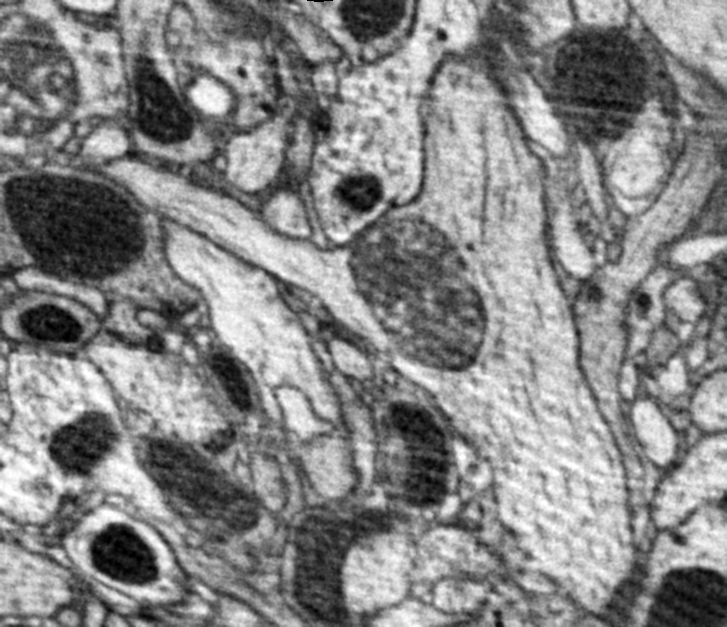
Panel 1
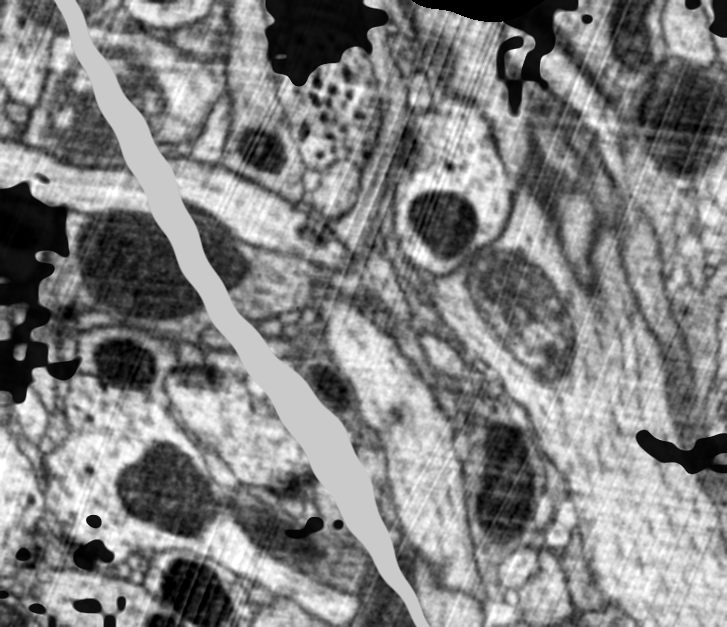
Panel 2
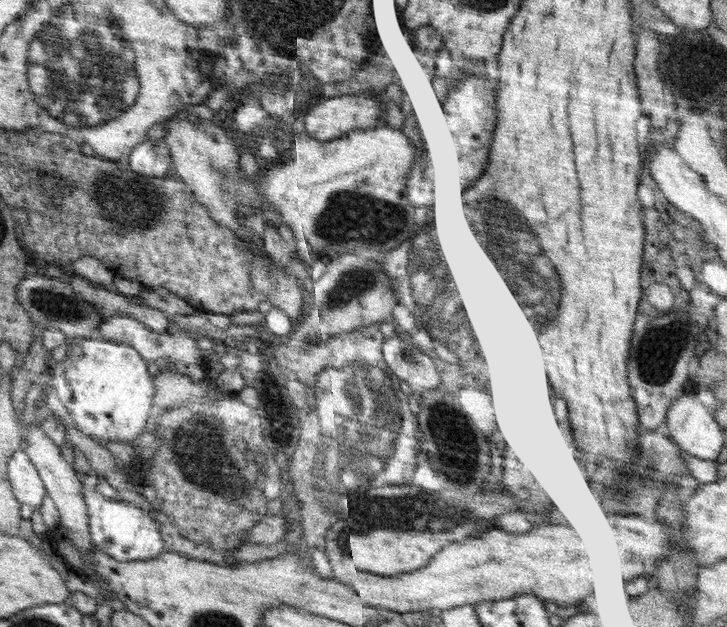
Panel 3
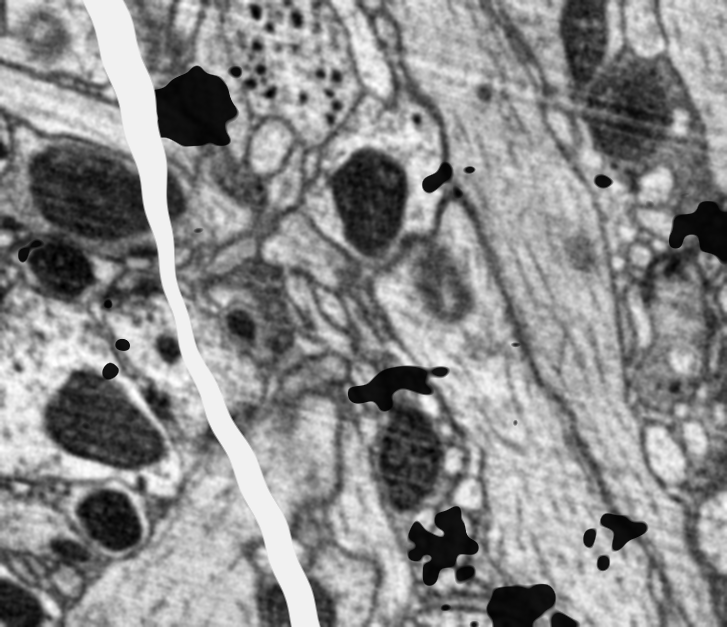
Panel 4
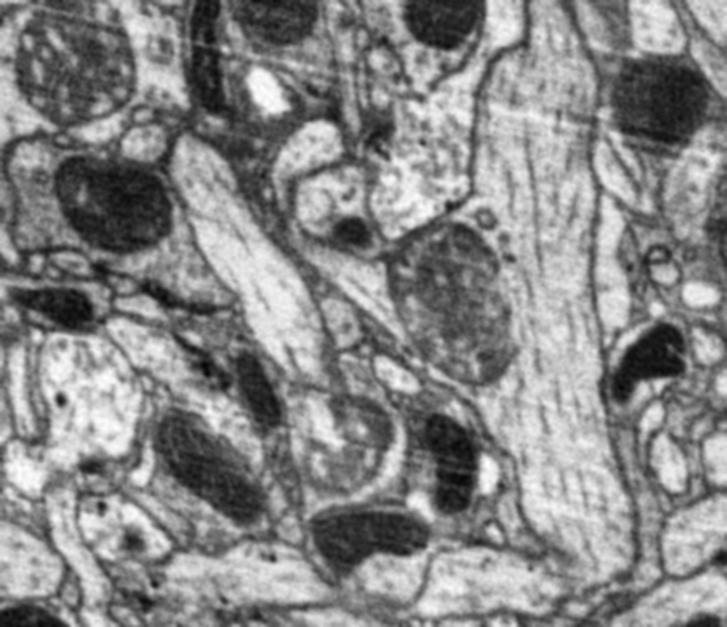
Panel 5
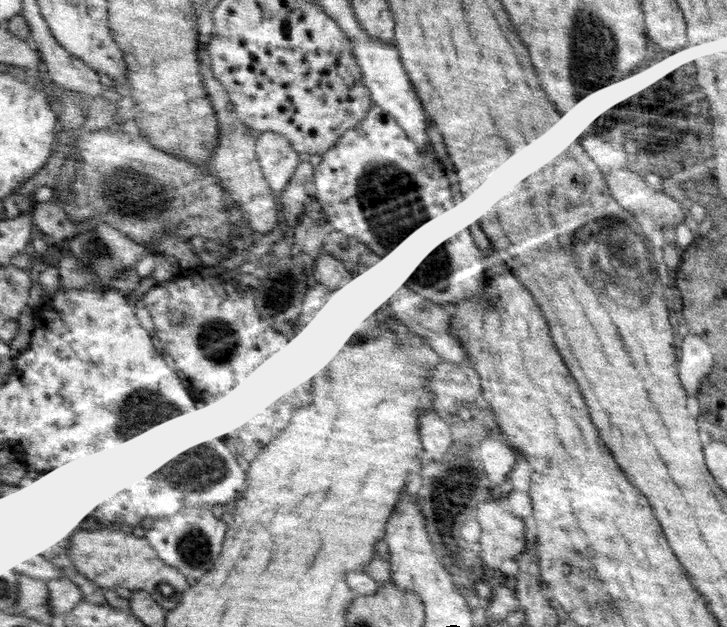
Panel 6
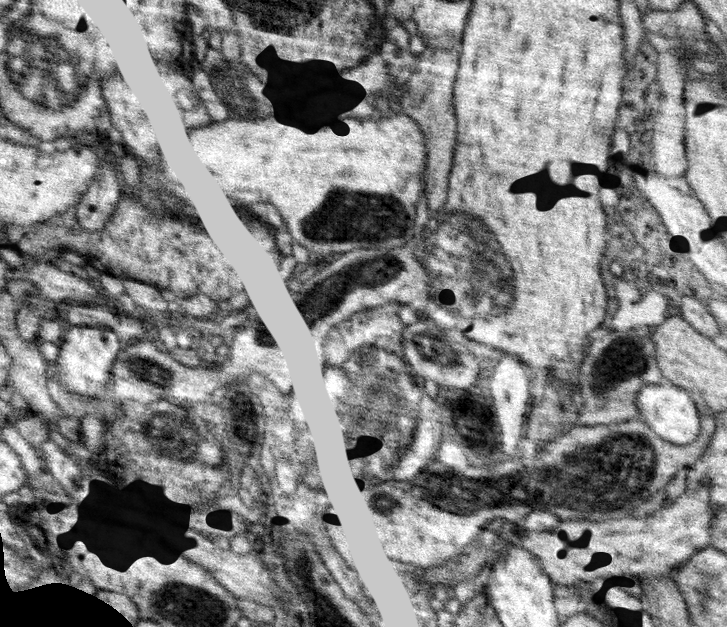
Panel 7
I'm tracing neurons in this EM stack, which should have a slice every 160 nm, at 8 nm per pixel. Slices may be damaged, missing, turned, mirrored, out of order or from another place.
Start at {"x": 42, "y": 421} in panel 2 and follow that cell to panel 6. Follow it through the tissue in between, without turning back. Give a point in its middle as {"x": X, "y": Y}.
{"x": 9, "y": 291}

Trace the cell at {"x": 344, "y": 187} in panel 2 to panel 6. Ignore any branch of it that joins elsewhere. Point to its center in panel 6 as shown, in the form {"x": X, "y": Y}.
{"x": 280, "y": 162}

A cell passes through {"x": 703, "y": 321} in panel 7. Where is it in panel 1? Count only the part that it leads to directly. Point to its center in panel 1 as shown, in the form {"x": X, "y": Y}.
{"x": 685, "y": 298}

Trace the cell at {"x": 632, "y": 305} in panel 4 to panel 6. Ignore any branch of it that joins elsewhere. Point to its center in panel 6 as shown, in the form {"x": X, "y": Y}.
{"x": 696, "y": 360}

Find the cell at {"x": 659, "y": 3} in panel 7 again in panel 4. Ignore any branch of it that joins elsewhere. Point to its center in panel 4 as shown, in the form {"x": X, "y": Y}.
{"x": 643, "y": 35}

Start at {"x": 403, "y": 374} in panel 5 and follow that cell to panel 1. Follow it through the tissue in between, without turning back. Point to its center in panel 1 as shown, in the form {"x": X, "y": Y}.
{"x": 347, "y": 358}

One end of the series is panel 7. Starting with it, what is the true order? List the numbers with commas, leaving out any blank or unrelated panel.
7, 3, 5, 1, 2, 4, 6

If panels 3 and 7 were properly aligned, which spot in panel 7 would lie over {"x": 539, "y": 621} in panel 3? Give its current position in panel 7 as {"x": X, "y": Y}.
{"x": 550, "y": 607}

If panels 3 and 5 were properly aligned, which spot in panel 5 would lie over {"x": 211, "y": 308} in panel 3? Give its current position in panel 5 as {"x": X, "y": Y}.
{"x": 187, "y": 304}

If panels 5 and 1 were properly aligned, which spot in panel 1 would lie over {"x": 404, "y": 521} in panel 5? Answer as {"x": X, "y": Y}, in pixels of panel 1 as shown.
{"x": 386, "y": 510}

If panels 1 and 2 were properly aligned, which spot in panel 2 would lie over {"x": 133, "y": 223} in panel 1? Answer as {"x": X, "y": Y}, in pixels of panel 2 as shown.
{"x": 221, "y": 247}

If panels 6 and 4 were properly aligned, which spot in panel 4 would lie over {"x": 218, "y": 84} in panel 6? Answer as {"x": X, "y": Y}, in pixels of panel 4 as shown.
{"x": 218, "y": 69}

